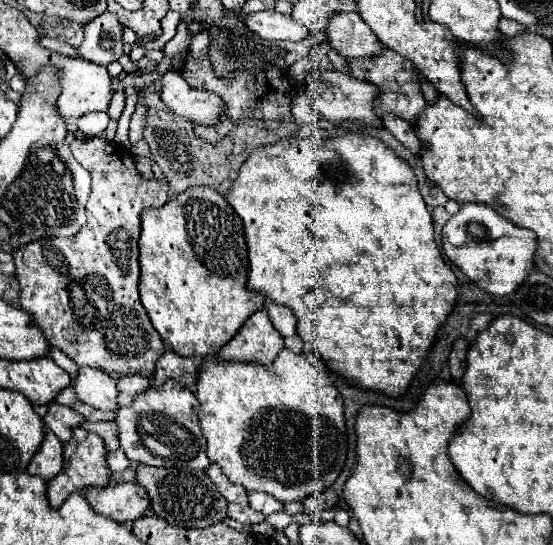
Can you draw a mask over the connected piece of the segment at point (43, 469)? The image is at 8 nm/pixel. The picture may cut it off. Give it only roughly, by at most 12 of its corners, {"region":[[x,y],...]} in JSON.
{"region":[[49,429],[27,471],[49,481],[63,467],[63,443]]}

